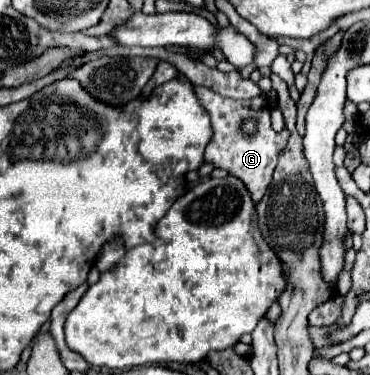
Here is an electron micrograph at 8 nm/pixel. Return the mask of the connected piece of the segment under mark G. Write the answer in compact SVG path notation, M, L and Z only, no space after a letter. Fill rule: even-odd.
M195 87L195 93L197 93L201 105L209 111L211 125L213 125L213 139L209 141L209 145L205 149L205 161L213 163L215 167L229 169L231 175L239 177L247 185L247 189L253 195L253 201L259 203L261 197L265 195L269 183L271 183L273 171L275 171L277 161L279 161L279 153L287 145L289 131L283 129L281 133L275 133L271 129L269 109L267 109L267 103L263 97L253 97L247 101L235 101L235 99L221 97L221 95L213 93L211 89L205 89L205 87ZM243 119L255 119L257 131L251 135L245 133L241 129Z

